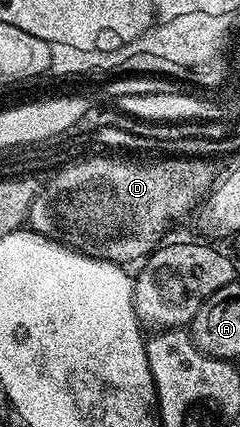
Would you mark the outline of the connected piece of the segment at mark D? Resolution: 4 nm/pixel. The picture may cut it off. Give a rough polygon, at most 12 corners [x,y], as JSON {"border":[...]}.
{"border":[[205,158],[58,168],[28,227],[128,265],[214,183]]}

